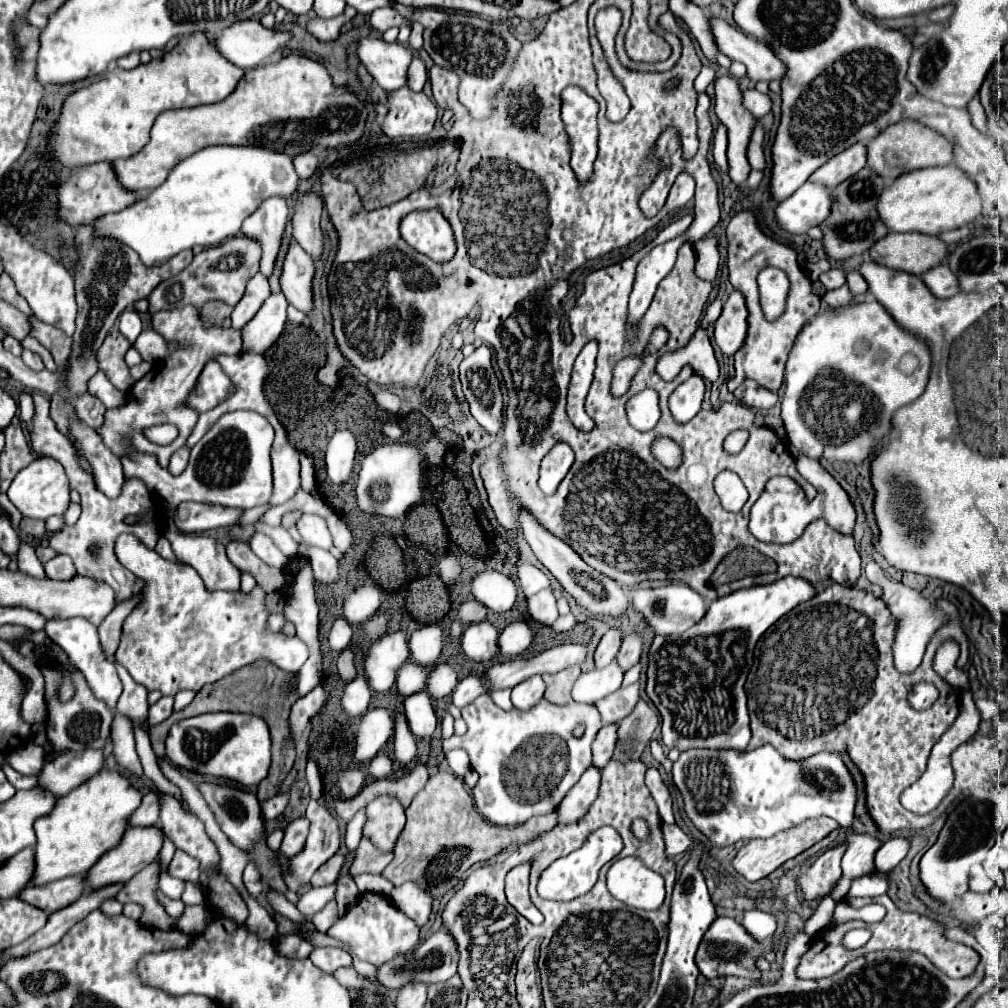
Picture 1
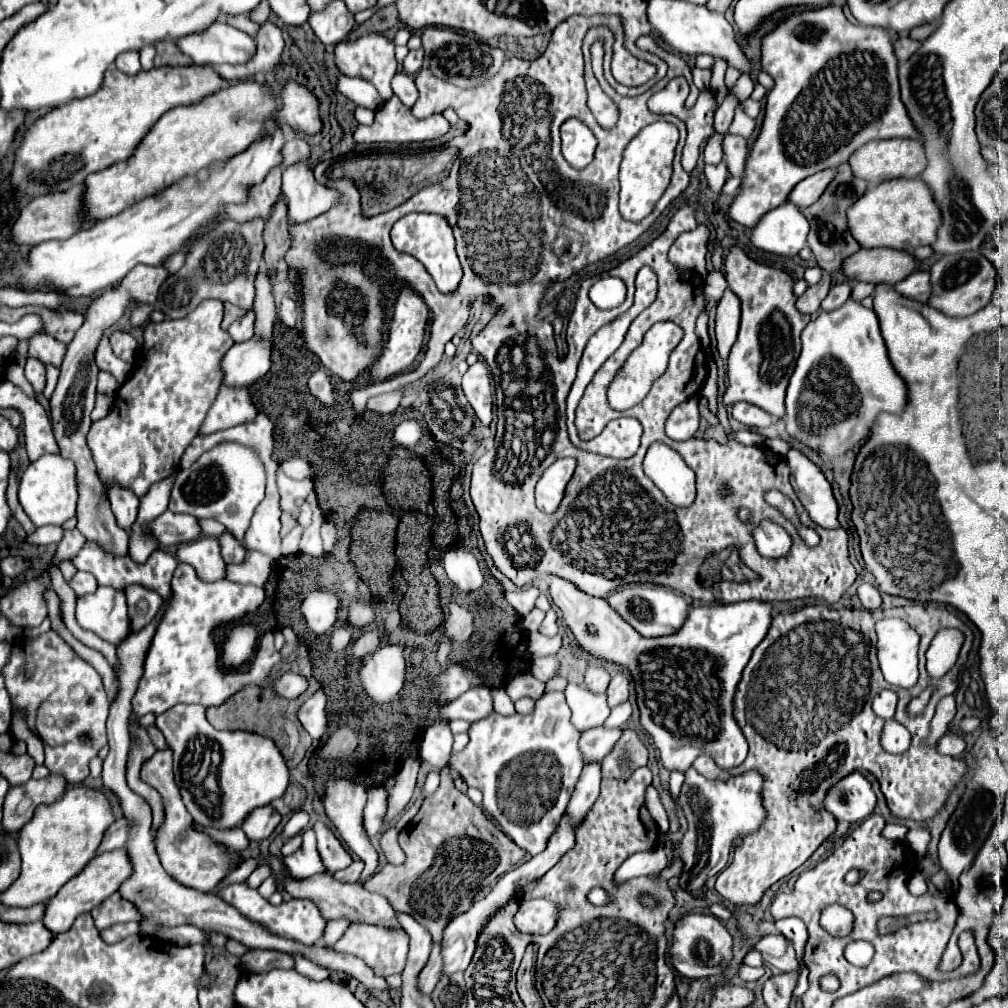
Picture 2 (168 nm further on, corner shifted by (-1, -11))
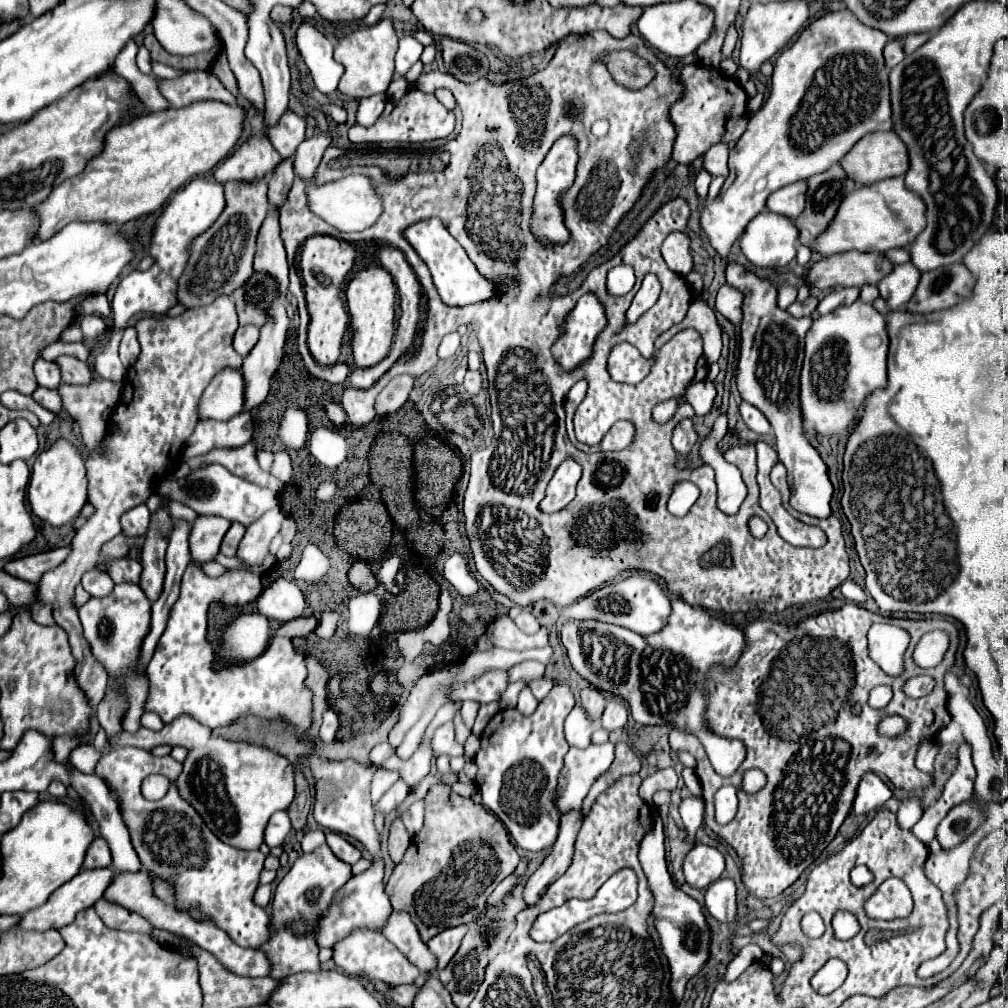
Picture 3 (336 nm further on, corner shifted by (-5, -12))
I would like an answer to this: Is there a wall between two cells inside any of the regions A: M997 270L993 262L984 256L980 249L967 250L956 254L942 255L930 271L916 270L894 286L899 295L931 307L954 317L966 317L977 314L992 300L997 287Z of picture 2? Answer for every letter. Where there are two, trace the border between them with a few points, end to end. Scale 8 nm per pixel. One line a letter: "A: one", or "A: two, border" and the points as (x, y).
A: two, border (930, 271), (931, 294), (928, 303)

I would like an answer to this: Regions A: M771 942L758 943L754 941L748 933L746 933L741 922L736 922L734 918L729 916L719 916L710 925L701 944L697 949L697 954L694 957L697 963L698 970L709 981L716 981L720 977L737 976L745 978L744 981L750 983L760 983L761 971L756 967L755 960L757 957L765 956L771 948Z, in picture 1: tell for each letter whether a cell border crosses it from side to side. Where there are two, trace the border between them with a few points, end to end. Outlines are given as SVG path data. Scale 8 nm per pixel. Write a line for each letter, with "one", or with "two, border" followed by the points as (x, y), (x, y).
A: one

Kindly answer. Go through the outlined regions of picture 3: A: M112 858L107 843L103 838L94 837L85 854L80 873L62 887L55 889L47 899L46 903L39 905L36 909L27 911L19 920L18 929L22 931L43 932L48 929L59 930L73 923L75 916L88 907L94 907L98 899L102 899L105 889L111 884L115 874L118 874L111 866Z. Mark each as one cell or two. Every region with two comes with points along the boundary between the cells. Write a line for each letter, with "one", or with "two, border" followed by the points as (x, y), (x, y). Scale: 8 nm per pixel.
A: two, border (111, 868), (91, 868), (80, 871)

